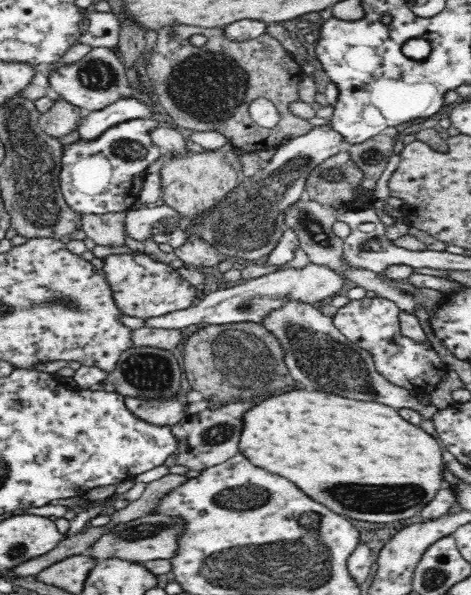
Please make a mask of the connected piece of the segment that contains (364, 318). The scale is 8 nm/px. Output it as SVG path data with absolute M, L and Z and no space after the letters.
M365 296L362 299L349 300L331 318L334 327L342 333L346 341L351 341L371 353L375 370L388 383L402 387L414 396L429 395L449 369L432 344L400 334L400 311L396 302L382 297Z

